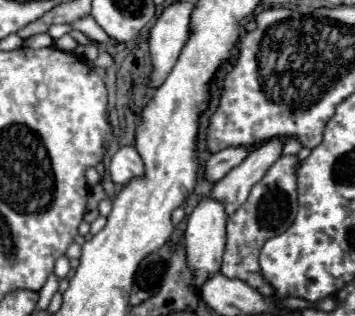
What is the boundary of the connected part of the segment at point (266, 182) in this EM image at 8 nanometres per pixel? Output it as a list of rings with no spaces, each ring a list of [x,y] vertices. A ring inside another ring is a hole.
[[[282,156],[278,158],[272,168],[264,174],[264,178],[252,188],[248,200],[228,218],[226,224],[226,250],[224,250],[224,262],[220,272],[226,278],[238,278],[264,296],[274,296],[274,290],[264,282],[260,276],[260,266],[258,266],[258,252],[260,246],[276,236],[288,230],[288,226],[296,218],[298,202],[296,202],[296,168],[298,168],[298,158],[296,156]]]

